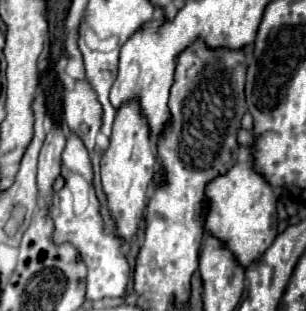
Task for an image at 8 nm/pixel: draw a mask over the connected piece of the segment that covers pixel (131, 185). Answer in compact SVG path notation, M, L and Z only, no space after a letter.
M129 102L121 110L117 110L111 144L101 156L101 184L107 196L107 208L115 222L115 234L125 242L131 242L139 230L139 222L147 206L147 188L153 182L155 172L157 162L149 140L147 122L143 120L143 116L139 116L139 106L135 102Z

